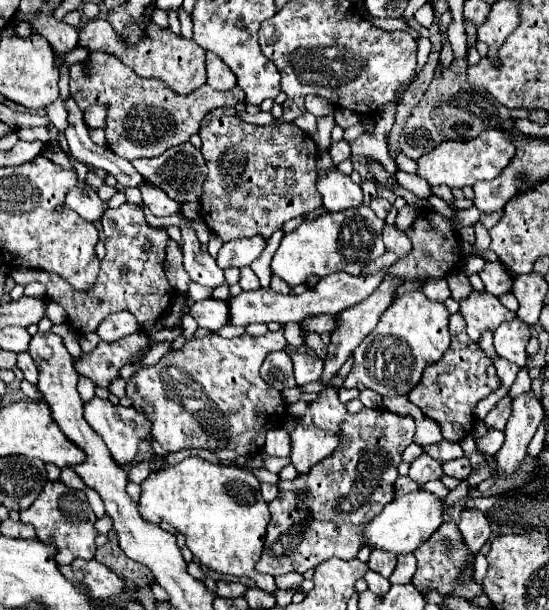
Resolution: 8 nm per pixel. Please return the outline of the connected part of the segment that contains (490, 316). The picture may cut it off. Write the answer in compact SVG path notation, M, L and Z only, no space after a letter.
M471 292L459 304L471 340L479 340L483 332L495 332L503 322L515 320L515 312L507 310L499 298L489 292Z

